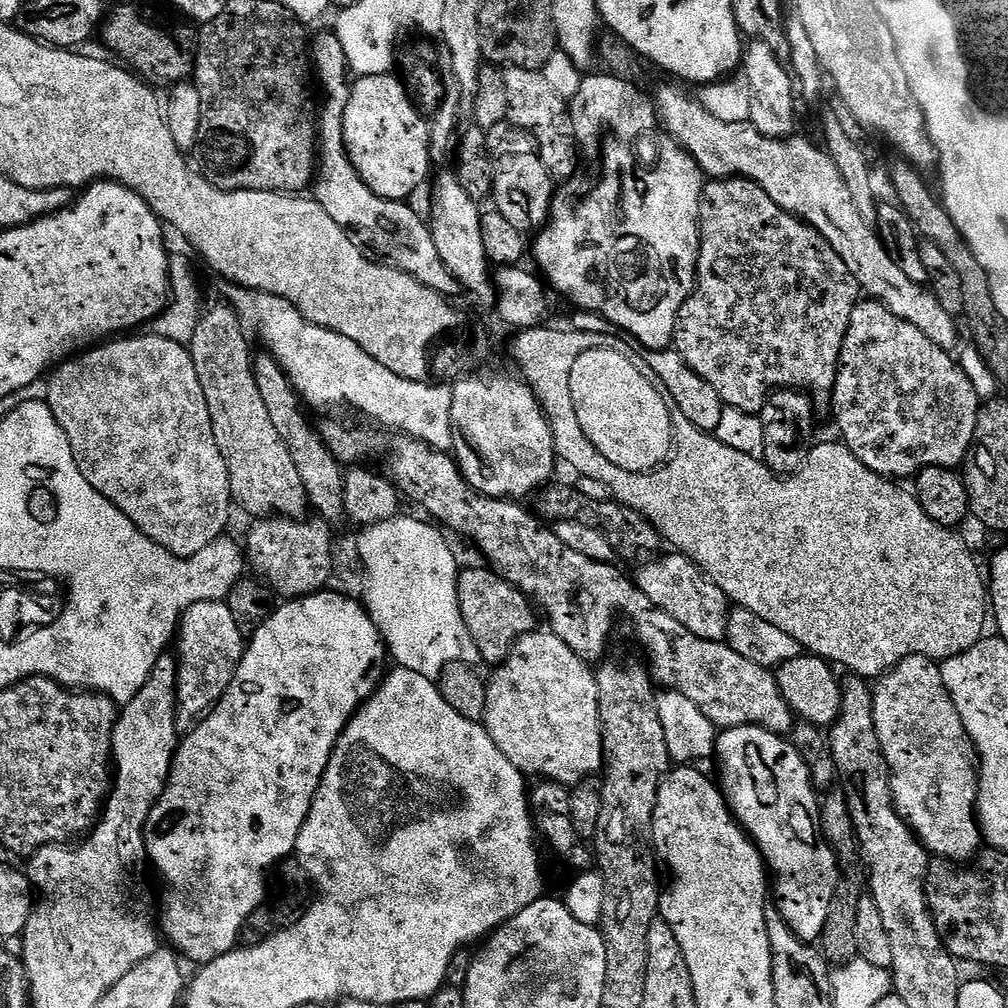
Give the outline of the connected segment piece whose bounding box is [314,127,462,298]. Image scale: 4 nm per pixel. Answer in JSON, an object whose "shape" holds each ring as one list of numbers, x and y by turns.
{"shape":[[339,127,328,128,325,132,323,129,315,188,314,199,336,222,347,228,369,253,375,254,383,263,418,278,426,287,445,298,461,295,460,282,444,264,444,259,438,254,438,246,434,246,429,221,425,217,423,220,411,208,411,203,387,200,370,188,348,157,348,149,344,147,344,133]]}

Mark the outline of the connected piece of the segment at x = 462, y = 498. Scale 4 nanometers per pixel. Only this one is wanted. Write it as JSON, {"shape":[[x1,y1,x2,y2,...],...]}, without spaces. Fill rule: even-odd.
{"shape":[[403,434,397,435,395,438,397,440,392,444,392,453,388,456,389,470,387,469,390,473,392,483,400,488,400,490,407,496,407,499,409,496,414,503,421,504,421,506,429,512,427,515,431,517,433,521,439,522,445,529,453,528,454,531,461,532,464,536,469,536,469,538,472,539,482,551,484,551,485,558,489,560,485,561,487,561,490,565,492,571,495,572,497,576,502,577,502,579,506,582,510,582,514,585,518,591,523,592,524,595,528,597,529,601,531,601,531,603,535,605,541,613,544,611,545,614,548,615,547,627,554,633,555,636,562,638,562,642,566,642,566,646,570,646,570,650,574,650,574,654,581,656,584,661,589,661,591,656,596,659,596,662,603,661,605,659,603,652,607,650,608,639,612,636,612,619,614,619,620,611,624,611,625,614,633,620,632,624,636,627,636,636,640,639,640,644,644,647,645,654,648,655,646,664,651,671,653,681,655,681,661,689,675,690,681,692,682,694,686,694,686,698,690,698,690,702,697,704,697,706,702,710,702,714,706,714,706,718,710,718,710,722,716,725,717,729,727,730,729,728,746,728,751,726,753,728,765,728,771,732,779,732,781,734,788,734,788,731,791,730,792,720,794,721,794,713,791,706,789,706,786,702,786,698,778,686,775,675,773,675,769,669,758,666,754,662,750,662,750,658,742,658,742,654,738,654,726,642,721,642,719,640,707,640,706,638,698,638,698,634,690,634,690,630,686,630,686,626,682,626,682,622,678,622,674,618,670,618,670,614,663,612,661,615,654,614,656,616,649,616,649,614,652,614,651,610,653,609,650,598,646,598,644,591,642,591,641,588,637,588,635,583,633,583,629,577,627,580,627,578,615,568,615,563,609,562,603,564,597,560,586,558,586,554,578,554,578,550,570,550,570,546,566,546,562,542,562,538,558,538,555,531,553,531,553,529,549,527,545,521,541,520,540,517,536,515,535,511,528,509,527,512,527,510,523,508,525,506,523,503,513,502,510,500,496,500,492,496,482,496,480,493,475,492,460,472,459,463,457,463,457,461,453,459,449,453,439,452,437,448,432,448,431,445,426,442,413,439,410,436,405,436]]}

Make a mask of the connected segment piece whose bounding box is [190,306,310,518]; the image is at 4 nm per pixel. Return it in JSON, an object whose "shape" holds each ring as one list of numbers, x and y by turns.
{"shape":[[223,307,209,312,207,309,201,315,190,351,208,399,216,441,228,459,233,501,239,507,241,504,252,518,303,517,307,513,304,511,310,508,308,490,288,443,278,434,274,422,270,422,270,410,266,410,266,402,262,402,246,325,235,308]]}

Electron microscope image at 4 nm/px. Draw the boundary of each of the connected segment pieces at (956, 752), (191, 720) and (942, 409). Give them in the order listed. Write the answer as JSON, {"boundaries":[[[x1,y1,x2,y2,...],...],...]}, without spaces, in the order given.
{"boundaries":[[[911,656,893,668,875,685,872,701,874,726,888,763,892,781,892,801,905,824,916,833,933,857,945,862,968,862,982,845,978,819,980,773,976,748,958,714,958,706,942,682,940,664,929,656]],[[215,600,198,602,184,612,178,629,178,644,179,640,180,682,176,688,176,727,181,733,187,734,203,722,232,685,244,657,246,636,240,631,238,622,234,622,234,614,227,603]],[[864,298,857,304,854,314,850,318,848,337,844,340,844,349,840,355,834,397,836,396,836,424,840,427,841,434,844,435,841,436,843,443,847,444,848,449,867,468,874,470,880,476,889,477,893,481,904,482,907,476,909,478,919,476,920,471,924,468,959,469,961,467,960,463,964,459,966,459,965,461,969,459,976,442,976,423,980,417,982,398,974,390,974,386,967,374,964,373,963,367,957,361,955,364,952,359,954,359,953,353,943,352,937,344,930,342,930,338,926,338,926,334,922,334,922,330,918,330,918,326,898,318,880,301]]]}

